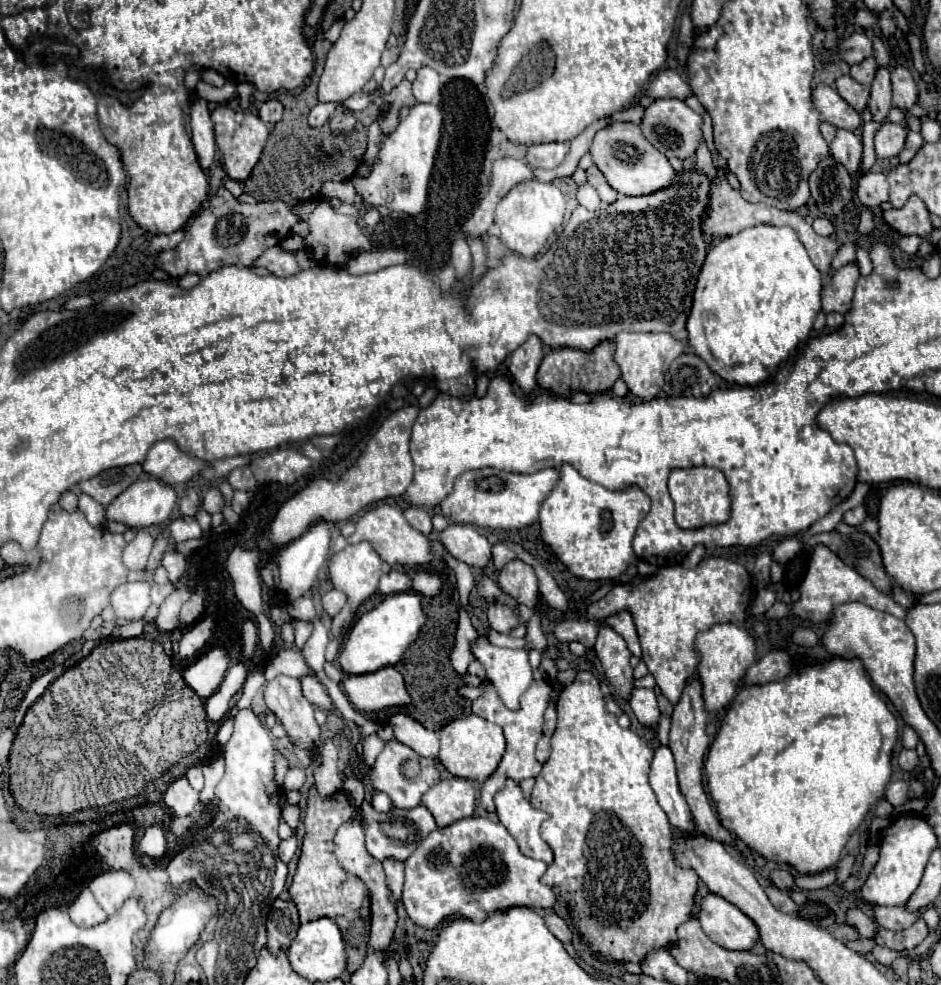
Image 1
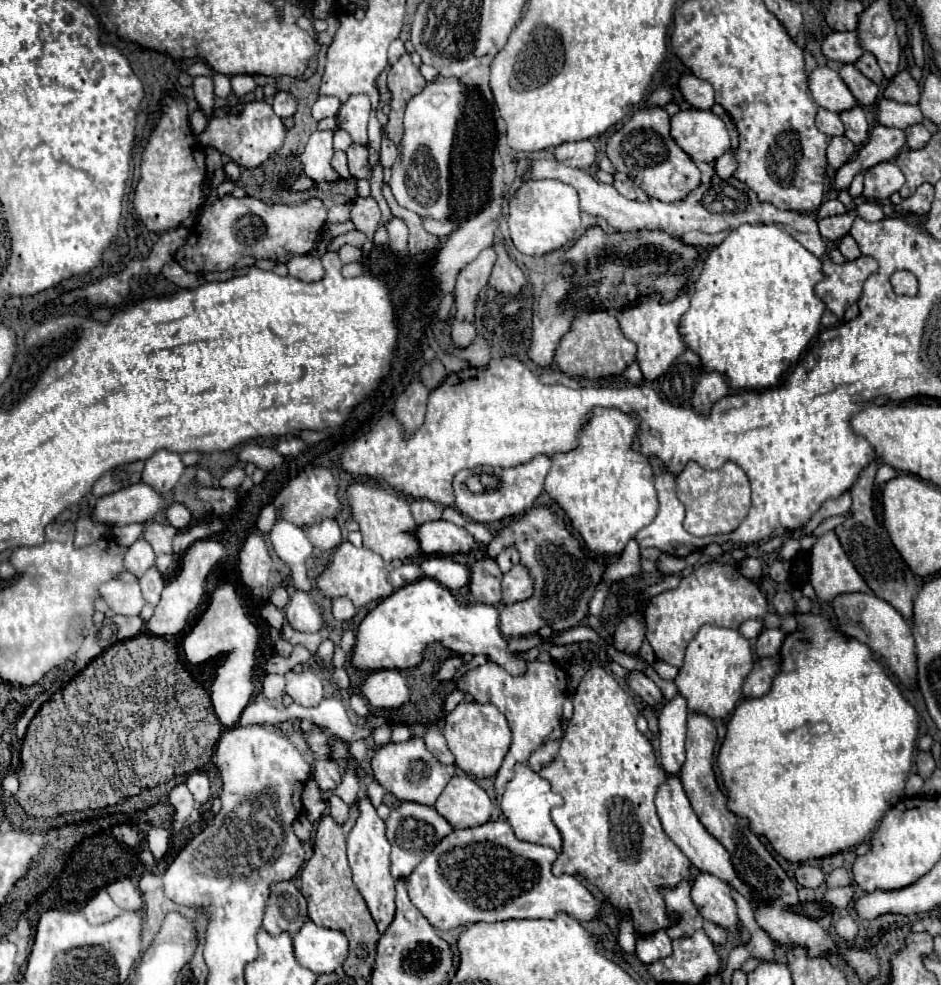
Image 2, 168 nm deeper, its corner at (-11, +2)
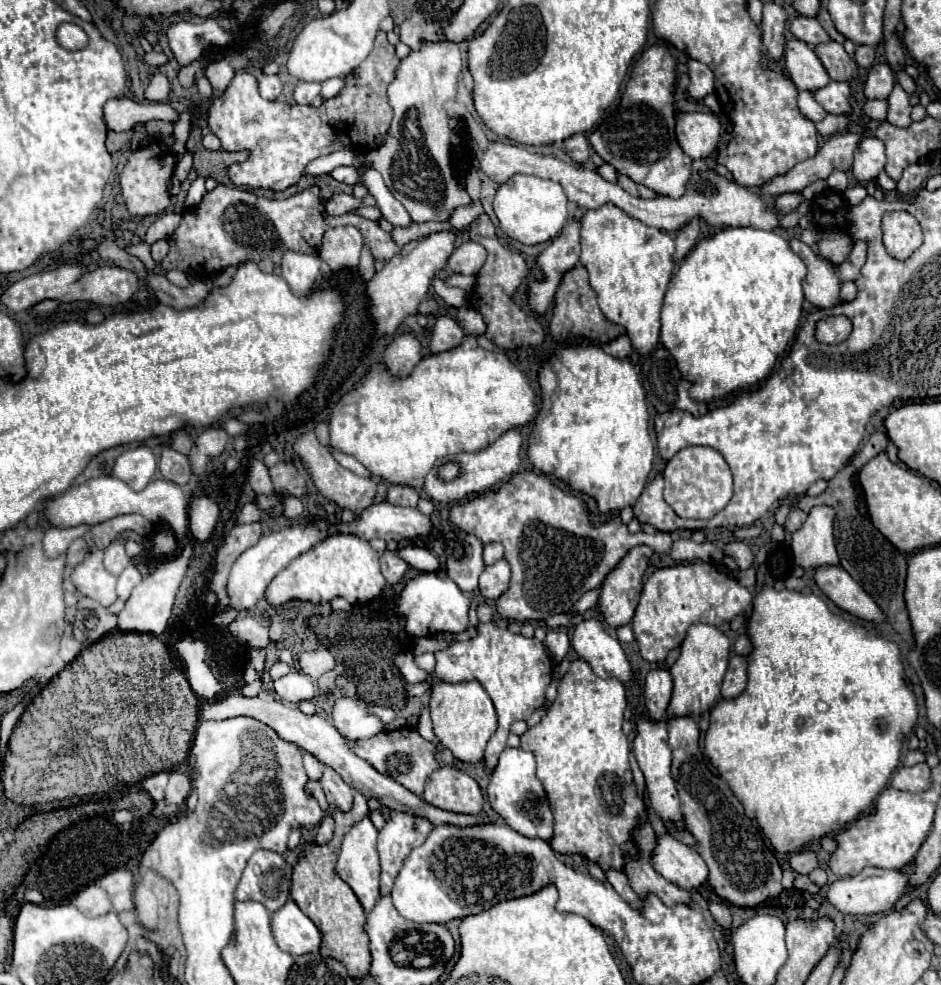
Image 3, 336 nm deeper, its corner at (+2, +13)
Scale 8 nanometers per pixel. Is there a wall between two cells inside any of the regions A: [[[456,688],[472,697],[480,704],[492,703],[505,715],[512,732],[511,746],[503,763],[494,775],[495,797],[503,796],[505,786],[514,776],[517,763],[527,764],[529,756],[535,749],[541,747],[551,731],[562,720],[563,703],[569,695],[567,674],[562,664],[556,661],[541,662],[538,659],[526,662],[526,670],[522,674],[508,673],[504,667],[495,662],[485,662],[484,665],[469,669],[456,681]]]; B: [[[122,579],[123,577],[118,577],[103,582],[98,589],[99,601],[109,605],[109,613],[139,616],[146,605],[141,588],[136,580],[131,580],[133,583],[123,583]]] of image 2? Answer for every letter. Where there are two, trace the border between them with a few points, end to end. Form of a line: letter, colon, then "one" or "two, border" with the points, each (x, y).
A: one
B: one

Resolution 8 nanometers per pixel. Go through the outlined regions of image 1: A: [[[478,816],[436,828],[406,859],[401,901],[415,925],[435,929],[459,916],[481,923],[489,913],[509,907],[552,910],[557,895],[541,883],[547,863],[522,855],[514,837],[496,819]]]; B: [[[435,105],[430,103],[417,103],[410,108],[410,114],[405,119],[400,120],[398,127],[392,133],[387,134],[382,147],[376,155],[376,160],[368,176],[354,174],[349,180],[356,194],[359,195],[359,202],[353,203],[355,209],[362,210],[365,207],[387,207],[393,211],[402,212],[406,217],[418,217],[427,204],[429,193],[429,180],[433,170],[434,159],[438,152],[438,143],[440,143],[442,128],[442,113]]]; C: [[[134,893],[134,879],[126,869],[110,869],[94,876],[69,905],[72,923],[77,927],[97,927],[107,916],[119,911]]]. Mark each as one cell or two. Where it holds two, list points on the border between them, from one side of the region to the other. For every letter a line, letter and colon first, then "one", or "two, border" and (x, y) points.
A: one
B: one
C: two, border (87, 886), (95, 901), (107, 915)

